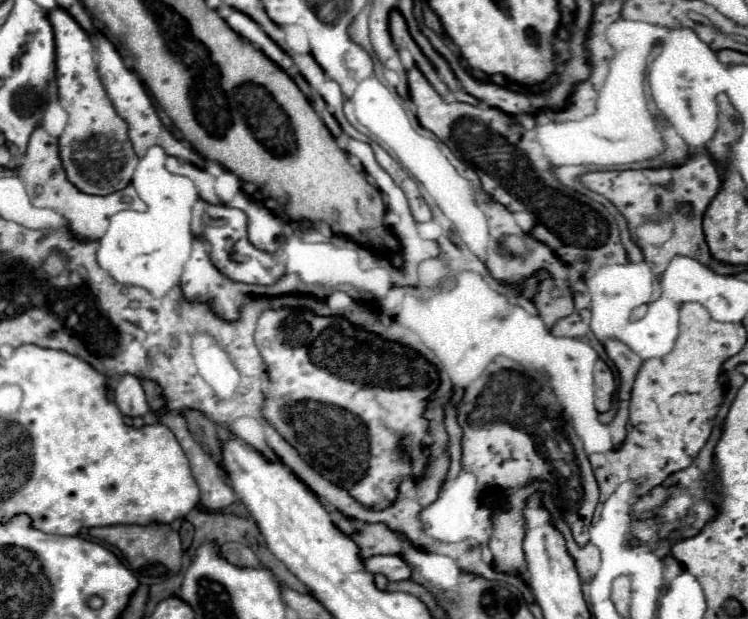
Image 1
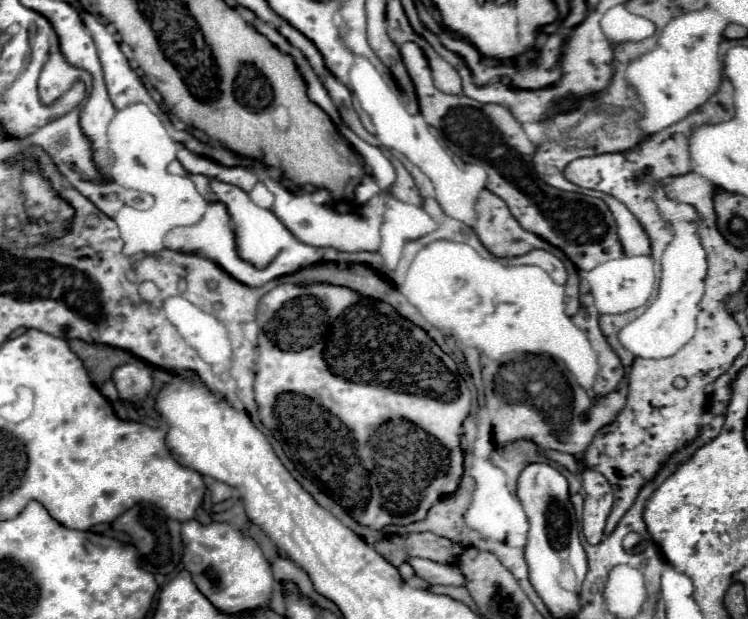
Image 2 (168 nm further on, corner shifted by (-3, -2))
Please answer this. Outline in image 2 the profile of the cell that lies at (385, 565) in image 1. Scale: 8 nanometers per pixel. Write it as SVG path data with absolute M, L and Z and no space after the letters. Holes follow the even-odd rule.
M410 557L408 565L414 573L430 585L464 585L464 575L454 565L440 565L436 561Z

